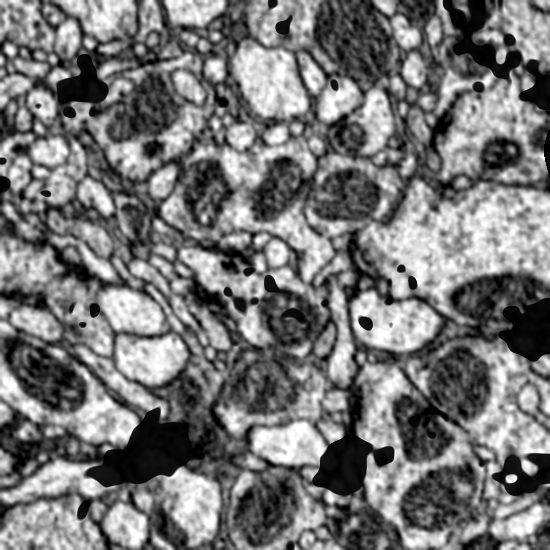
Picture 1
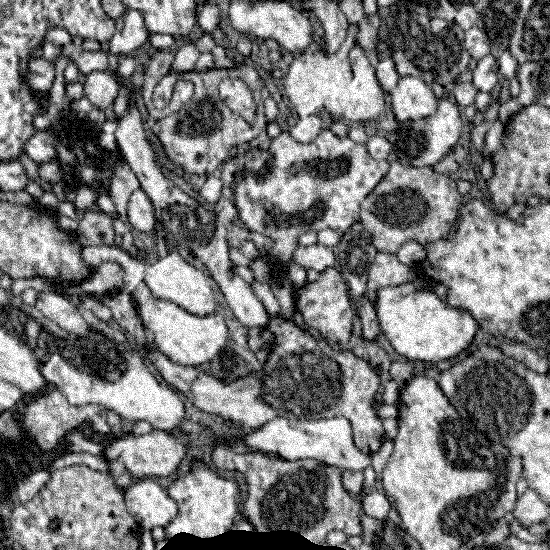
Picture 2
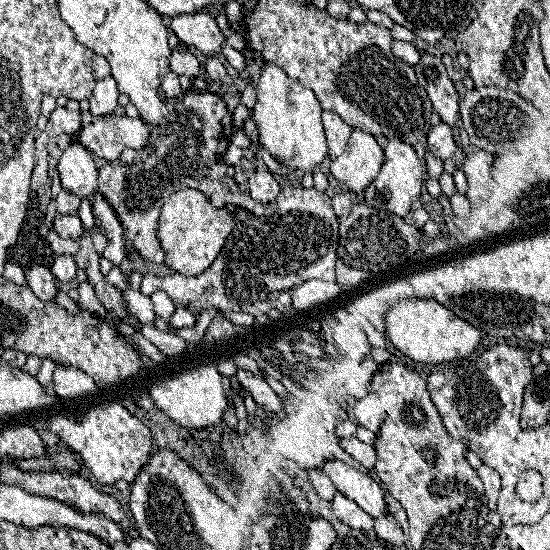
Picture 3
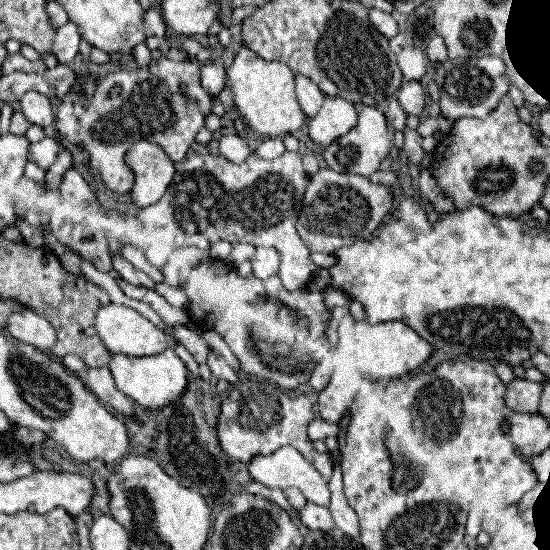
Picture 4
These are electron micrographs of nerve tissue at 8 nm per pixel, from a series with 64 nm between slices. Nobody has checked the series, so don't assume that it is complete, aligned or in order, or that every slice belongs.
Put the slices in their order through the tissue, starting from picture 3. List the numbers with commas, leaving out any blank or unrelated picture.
3, 4, 1, 2

